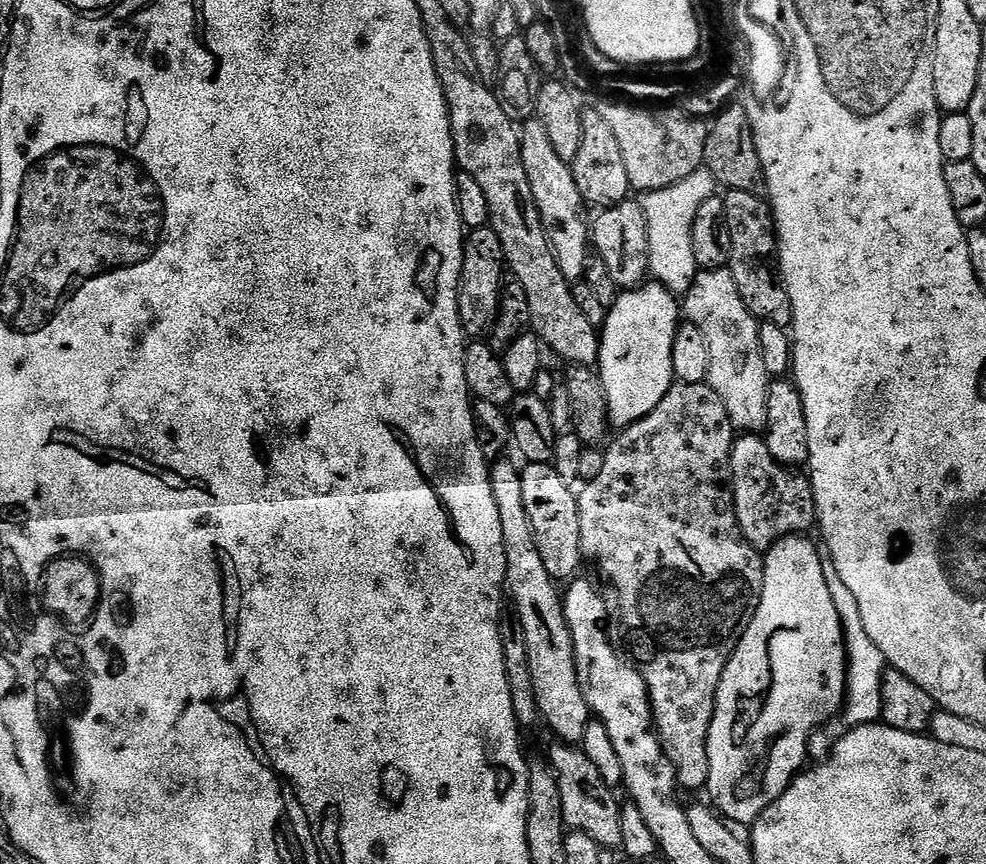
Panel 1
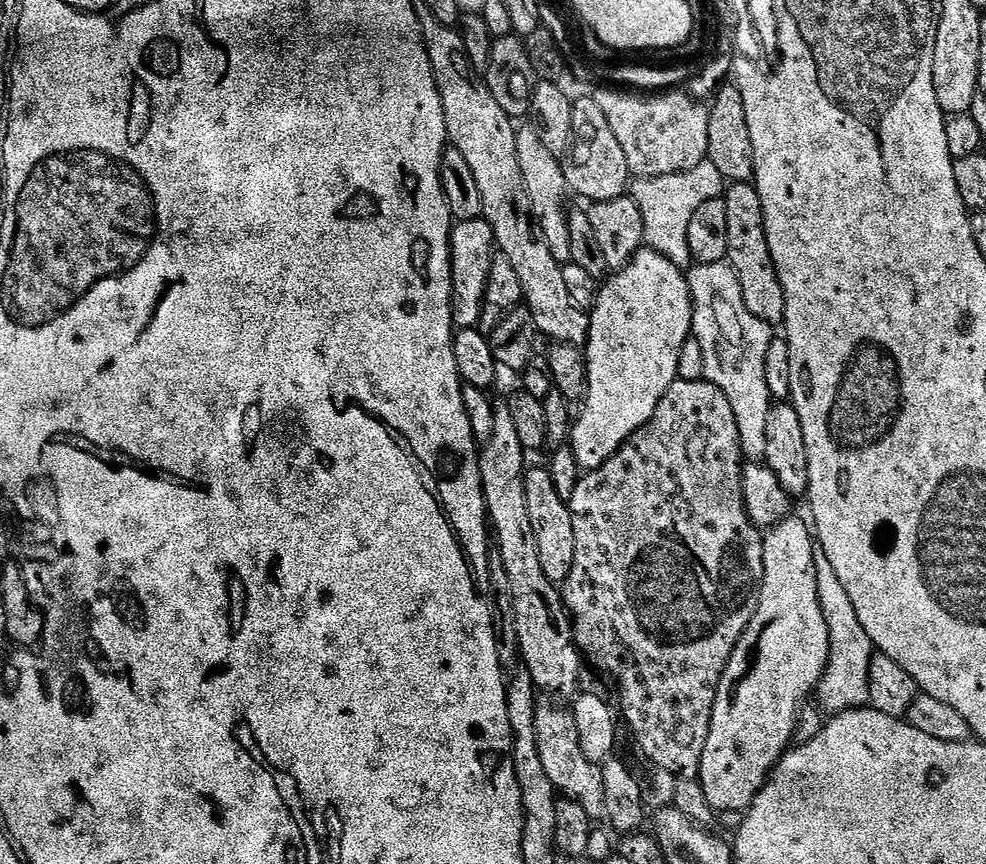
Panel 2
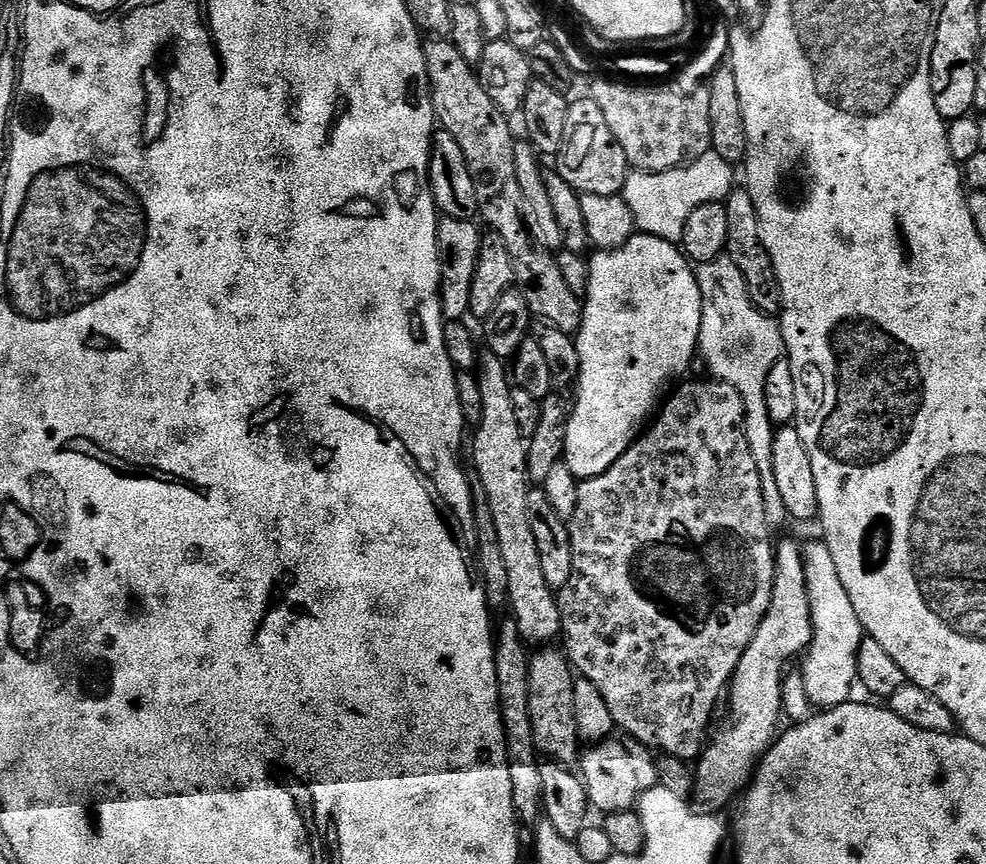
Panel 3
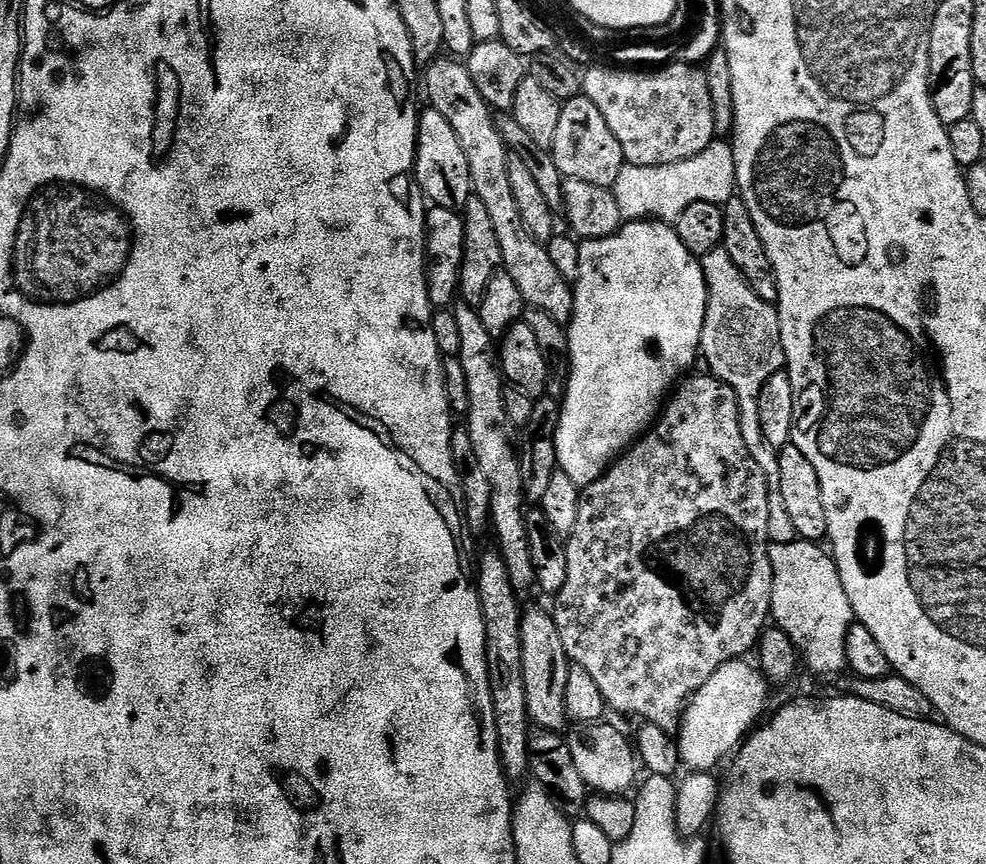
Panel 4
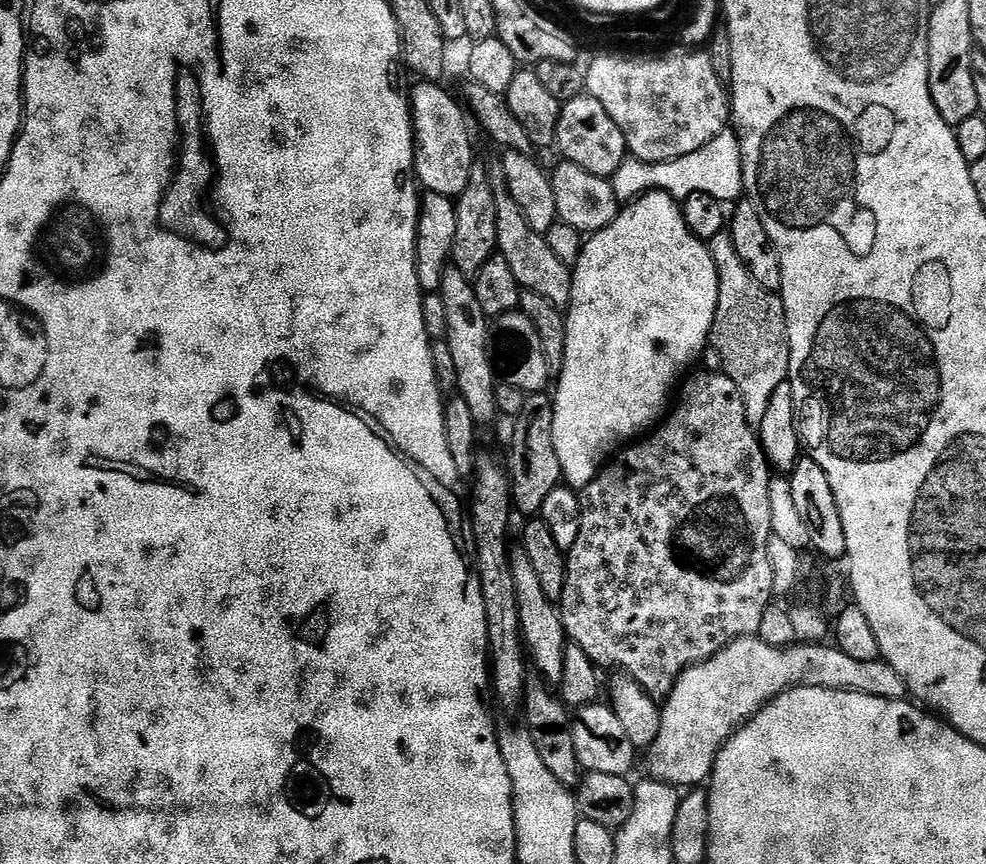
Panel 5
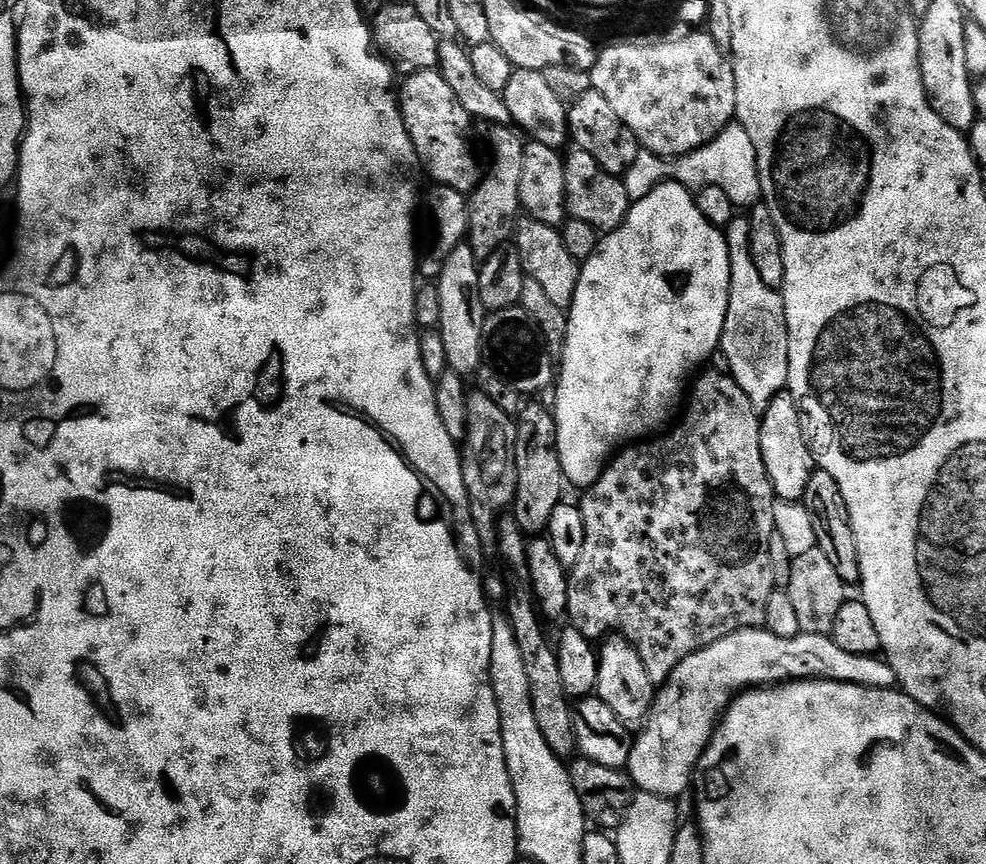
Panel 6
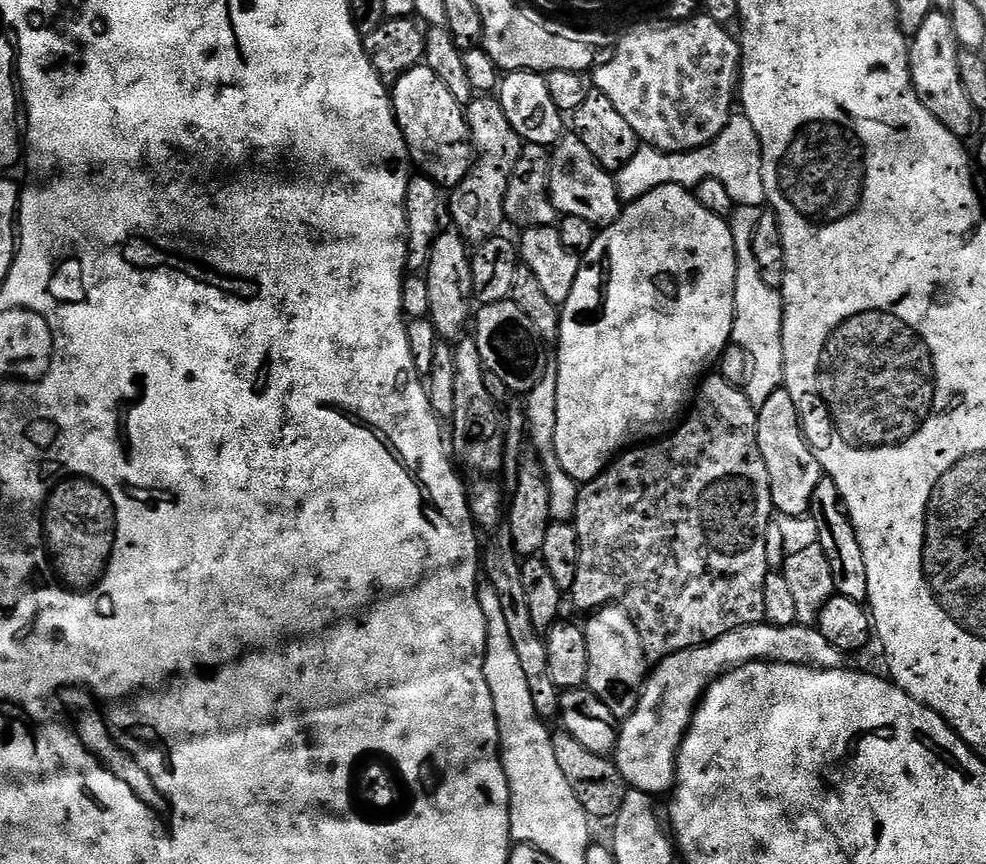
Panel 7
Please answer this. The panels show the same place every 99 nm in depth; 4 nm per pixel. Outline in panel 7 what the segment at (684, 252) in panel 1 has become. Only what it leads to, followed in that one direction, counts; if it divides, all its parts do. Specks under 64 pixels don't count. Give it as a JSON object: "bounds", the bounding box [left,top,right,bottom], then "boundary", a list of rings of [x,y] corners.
{"bounds":[615,115,767,208],"boundary":[[[733,115],[724,133],[704,148],[692,152],[659,152],[657,148],[641,146],[634,158],[626,162],[615,173],[616,189],[621,201],[631,202],[642,198],[650,190],[667,184],[678,184],[681,188],[695,189],[703,180],[717,180],[730,190],[730,198],[737,205],[745,204],[760,208],[767,201],[766,186],[762,182],[762,150],[754,126],[744,115]]]}

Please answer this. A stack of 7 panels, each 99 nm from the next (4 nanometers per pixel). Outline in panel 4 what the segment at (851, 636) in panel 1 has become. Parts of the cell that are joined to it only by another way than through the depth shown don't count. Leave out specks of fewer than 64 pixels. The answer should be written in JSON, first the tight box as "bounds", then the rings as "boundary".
{"bounds":[768,538,854,676],"boundary":[[[797,538],[790,544],[774,544],[768,545],[768,557],[770,558],[770,566],[772,567],[772,615],[771,619],[774,621],[775,627],[782,629],[790,639],[794,642],[794,646],[799,650],[803,663],[808,664],[808,668],[816,676],[836,676],[846,668],[846,636],[854,623],[852,614],[852,607],[850,606],[850,598],[846,598],[846,590],[842,586],[842,578],[840,571],[836,568],[836,562],[832,559],[827,551],[820,549],[819,543],[811,540],[801,540]]]}

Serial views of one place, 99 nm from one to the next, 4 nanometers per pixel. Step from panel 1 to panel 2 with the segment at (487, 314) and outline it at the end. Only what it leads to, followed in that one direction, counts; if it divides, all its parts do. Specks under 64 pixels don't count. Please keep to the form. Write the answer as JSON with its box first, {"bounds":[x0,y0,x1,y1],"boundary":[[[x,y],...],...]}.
{"bounds":[450,218,497,329],"boundary":[[[481,218],[453,223],[450,234],[452,323],[457,329],[475,328],[484,320],[486,282],[490,282],[490,266],[497,254],[496,239],[494,230],[490,230],[490,222]]]}

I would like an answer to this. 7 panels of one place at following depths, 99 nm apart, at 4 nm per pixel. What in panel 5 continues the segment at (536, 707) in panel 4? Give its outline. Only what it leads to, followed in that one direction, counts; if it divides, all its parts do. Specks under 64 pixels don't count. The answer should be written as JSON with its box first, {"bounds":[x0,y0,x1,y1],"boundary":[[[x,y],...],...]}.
{"bounds":[511,546,566,685],"boundary":[[[523,546],[511,549],[512,573],[514,574],[514,594],[518,594],[518,618],[520,629],[524,635],[524,646],[530,657],[530,664],[538,671],[539,679],[549,685],[559,685],[562,678],[562,662],[564,661],[564,649],[566,637],[564,627],[560,621],[560,613],[557,605],[542,594],[542,586],[538,583],[538,574],[534,574],[534,566],[530,566],[530,554],[526,554]]]}

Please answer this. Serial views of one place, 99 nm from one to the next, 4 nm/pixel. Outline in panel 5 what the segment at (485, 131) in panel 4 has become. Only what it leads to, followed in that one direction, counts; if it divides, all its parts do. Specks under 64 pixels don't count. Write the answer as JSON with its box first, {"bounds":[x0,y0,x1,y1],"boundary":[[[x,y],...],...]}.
{"bounds":[494,194,572,309],"boundary":[[[501,194],[495,197],[494,218],[495,247],[499,255],[504,256],[506,262],[510,262],[510,270],[514,270],[514,278],[518,278],[521,289],[538,294],[555,308],[567,309],[572,301],[572,269],[558,262],[547,239],[528,225],[520,207],[513,202],[511,196]]]}

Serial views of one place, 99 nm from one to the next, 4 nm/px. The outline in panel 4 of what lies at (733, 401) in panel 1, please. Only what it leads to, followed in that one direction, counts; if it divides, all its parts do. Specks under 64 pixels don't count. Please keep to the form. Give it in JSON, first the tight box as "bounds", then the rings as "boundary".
{"bounds":[699,246,798,544],"boundary":[[[722,246],[710,250],[710,254],[699,257],[699,262],[708,291],[706,322],[702,326],[700,339],[702,360],[708,363],[707,371],[711,375],[729,384],[736,392],[740,407],[742,438],[746,438],[746,446],[754,462],[762,466],[762,474],[766,478],[770,502],[768,539],[774,544],[790,544],[798,537],[796,527],[787,513],[786,502],[783,501],[780,458],[777,449],[772,448],[770,442],[766,442],[762,434],[762,422],[758,418],[758,402],[762,390],[768,379],[785,367],[780,313],[777,305],[762,302],[762,298],[754,294],[750,282],[742,278],[742,270],[734,266],[730,254],[726,254]]]}

